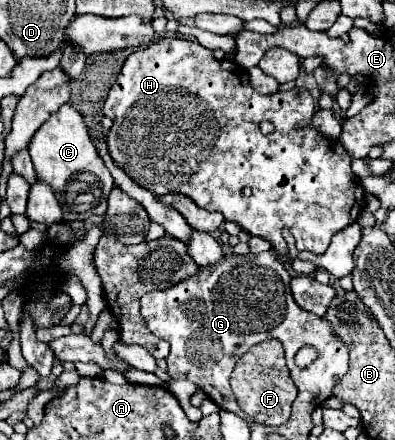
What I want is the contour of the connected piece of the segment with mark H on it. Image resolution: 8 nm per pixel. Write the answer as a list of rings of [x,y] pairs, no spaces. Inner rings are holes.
[[[161,38],[151,46],[139,48],[133,54],[129,54],[129,58],[125,60],[121,74],[117,76],[115,84],[109,90],[109,96],[103,104],[103,114],[113,118],[113,126],[105,138],[107,148],[111,158],[115,160],[115,164],[141,188],[147,188],[149,192],[153,192],[155,196],[161,194],[171,194],[171,192],[179,192],[189,196],[193,202],[199,204],[199,208],[205,210],[215,210],[221,212],[225,216],[225,220],[231,220],[235,224],[239,224],[245,232],[249,232],[251,236],[261,236],[265,240],[271,242],[271,246],[279,252],[279,254],[287,254],[287,242],[283,238],[283,228],[287,228],[293,238],[295,238],[295,246],[297,250],[309,250],[313,254],[323,254],[331,242],[331,236],[337,234],[339,230],[343,230],[345,226],[349,226],[351,222],[355,222],[361,214],[361,210],[365,208],[365,196],[363,196],[363,188],[359,186],[359,180],[355,178],[355,174],[351,172],[351,156],[347,154],[347,150],[343,150],[339,140],[327,140],[323,134],[319,138],[319,132],[311,126],[299,128],[299,122],[309,120],[311,114],[315,112],[315,104],[311,94],[305,88],[293,88],[287,92],[275,92],[275,94],[259,94],[251,84],[249,84],[249,74],[247,70],[243,70],[235,60],[231,58],[223,58],[223,60],[215,60],[213,52],[203,48],[199,42],[195,40],[183,40],[183,38]],[[263,120],[269,120],[271,124],[275,124],[275,132],[273,134],[261,134],[259,124]],[[249,186],[253,190],[253,194],[249,198],[243,198],[241,190]]]

